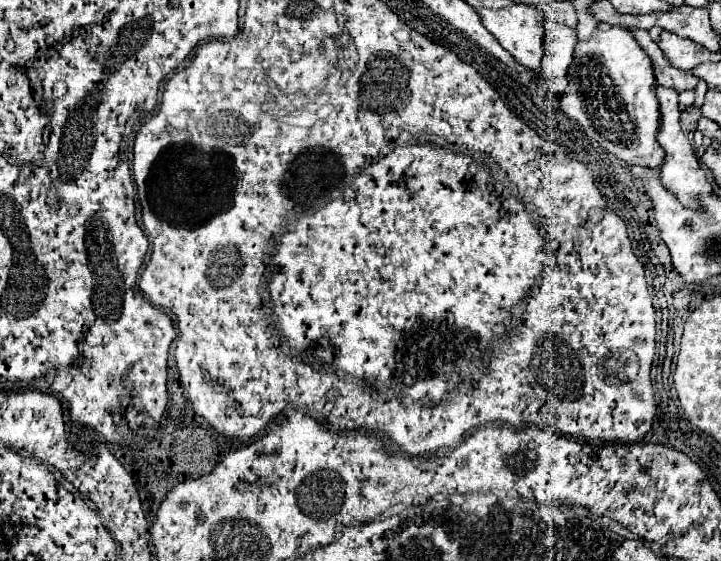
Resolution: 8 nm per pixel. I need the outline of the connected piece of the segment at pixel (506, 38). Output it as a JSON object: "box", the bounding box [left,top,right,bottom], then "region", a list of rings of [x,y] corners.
{"box":[479,4,545,70],"region":[[[513,4],[511,8],[503,8],[503,10],[487,10],[481,8],[479,10],[479,18],[481,24],[497,38],[497,42],[515,58],[517,64],[527,66],[531,70],[539,70],[539,60],[541,60],[541,52],[543,52],[543,18],[545,14],[537,8],[533,8],[531,4]]]}

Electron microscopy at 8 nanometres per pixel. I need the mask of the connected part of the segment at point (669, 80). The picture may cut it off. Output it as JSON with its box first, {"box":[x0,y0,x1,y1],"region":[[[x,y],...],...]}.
{"box":[629,28,697,92],"region":[[[629,28],[633,32],[633,36],[637,38],[639,46],[649,54],[651,62],[653,62],[653,70],[655,70],[655,78],[657,84],[663,88],[673,88],[677,92],[685,92],[685,90],[693,90],[697,86],[697,78],[685,74],[683,70],[675,70],[667,58],[663,56],[661,48],[651,40],[647,30],[639,30],[639,28]]]}

